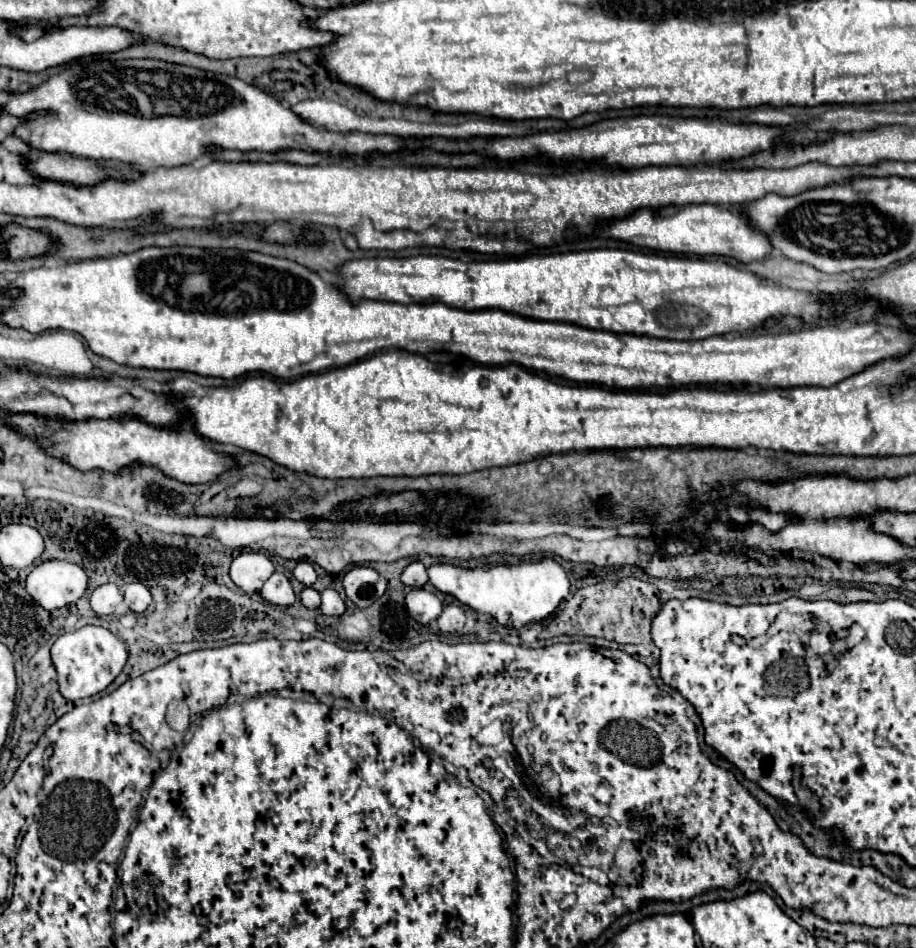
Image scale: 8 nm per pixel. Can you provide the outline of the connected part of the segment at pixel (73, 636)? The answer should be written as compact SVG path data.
M84 625L72 633L60 635L52 645L52 663L58 671L60 693L70 701L92 697L104 691L124 669L126 661L128 661L126 643L106 627Z

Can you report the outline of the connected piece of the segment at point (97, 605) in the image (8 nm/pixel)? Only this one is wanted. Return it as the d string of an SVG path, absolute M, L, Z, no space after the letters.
M114 583L100 585L90 595L90 605L96 615L114 615L120 603L122 603L122 593Z

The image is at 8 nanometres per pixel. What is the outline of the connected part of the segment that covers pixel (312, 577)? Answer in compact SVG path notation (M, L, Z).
M298 561L298 565L296 565L296 569L292 571L292 575L294 575L300 583L304 583L306 587L314 585L314 581L316 581L316 571L314 571L314 567L312 567L308 561Z

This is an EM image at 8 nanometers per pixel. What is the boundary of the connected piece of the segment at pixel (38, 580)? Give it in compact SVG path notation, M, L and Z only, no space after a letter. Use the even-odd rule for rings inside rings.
M50 559L36 565L26 577L26 591L48 611L78 601L86 591L88 577L82 567Z

